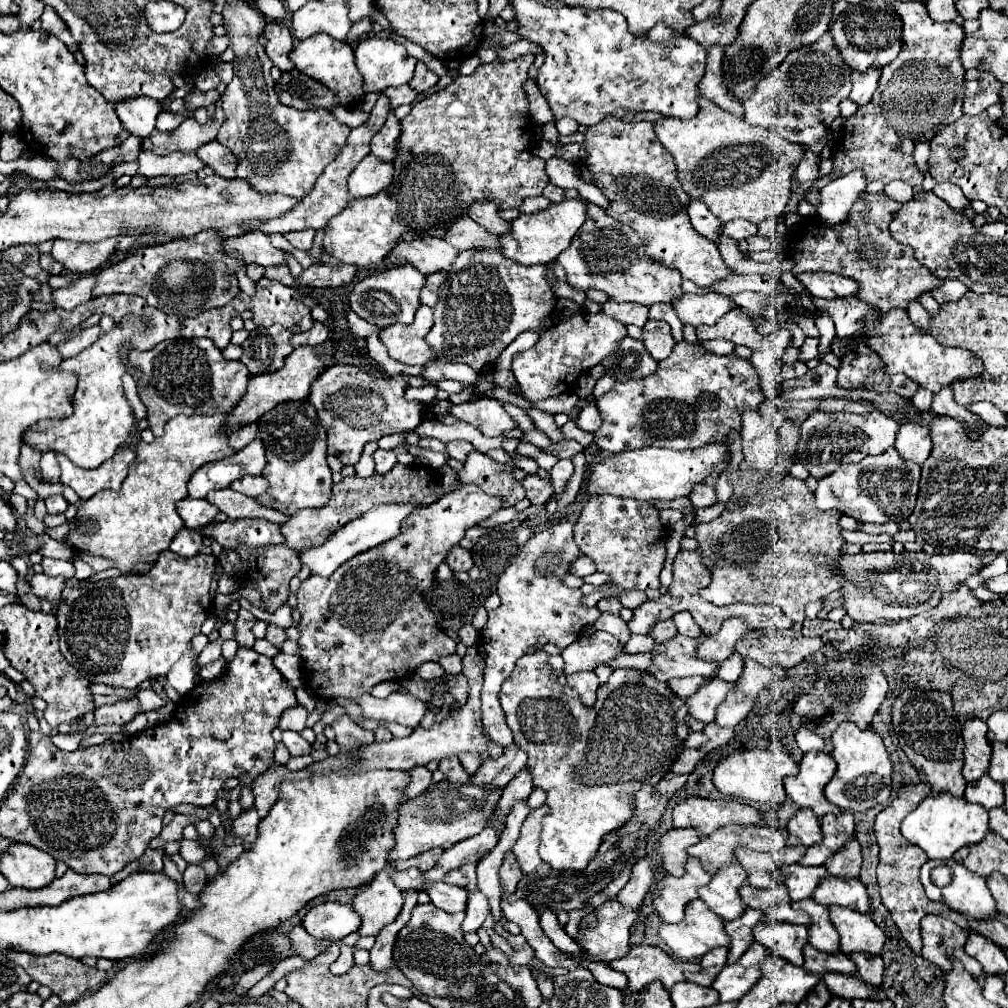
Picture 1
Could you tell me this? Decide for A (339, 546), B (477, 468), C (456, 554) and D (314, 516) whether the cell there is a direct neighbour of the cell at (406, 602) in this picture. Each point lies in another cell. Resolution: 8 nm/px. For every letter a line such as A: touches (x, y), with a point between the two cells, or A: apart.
A: touches (367, 549)
B: touches (485, 491)
C: touches (449, 551)
D: touches (428, 504)

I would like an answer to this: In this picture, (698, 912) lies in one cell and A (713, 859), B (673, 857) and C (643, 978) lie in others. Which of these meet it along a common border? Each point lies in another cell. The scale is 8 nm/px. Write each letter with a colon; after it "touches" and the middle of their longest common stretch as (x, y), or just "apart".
A: apart
B: apart
C: touches (685, 960)

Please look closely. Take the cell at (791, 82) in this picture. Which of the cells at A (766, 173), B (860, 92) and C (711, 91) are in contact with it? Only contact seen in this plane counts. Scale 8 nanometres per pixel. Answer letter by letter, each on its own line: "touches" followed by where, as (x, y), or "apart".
A: touches (795, 142)
B: touches (850, 84)
C: touches (743, 109)

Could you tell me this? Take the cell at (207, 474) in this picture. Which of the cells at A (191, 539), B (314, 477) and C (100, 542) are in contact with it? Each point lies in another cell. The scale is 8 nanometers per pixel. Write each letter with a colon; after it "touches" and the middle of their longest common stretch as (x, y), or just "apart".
A: apart
B: touches (265, 453)
C: touches (203, 465)

